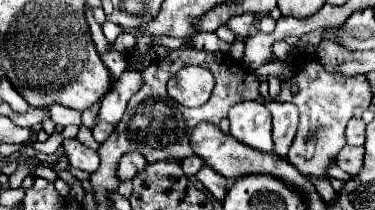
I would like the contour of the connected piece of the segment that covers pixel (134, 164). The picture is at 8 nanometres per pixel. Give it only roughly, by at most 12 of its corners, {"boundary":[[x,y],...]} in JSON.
{"boundary":[[129,152],[121,158],[117,176],[133,180],[145,170],[147,160]]}

